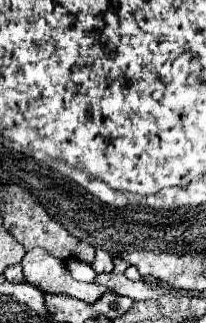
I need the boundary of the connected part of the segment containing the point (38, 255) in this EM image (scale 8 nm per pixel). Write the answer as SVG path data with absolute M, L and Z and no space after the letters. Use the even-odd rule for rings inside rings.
M41 249L29 251L23 257L21 265L23 265L25 279L49 293L61 293L61 295L81 299L85 303L94 303L105 291L109 291L97 283L75 281L67 271L65 261L59 261Z

